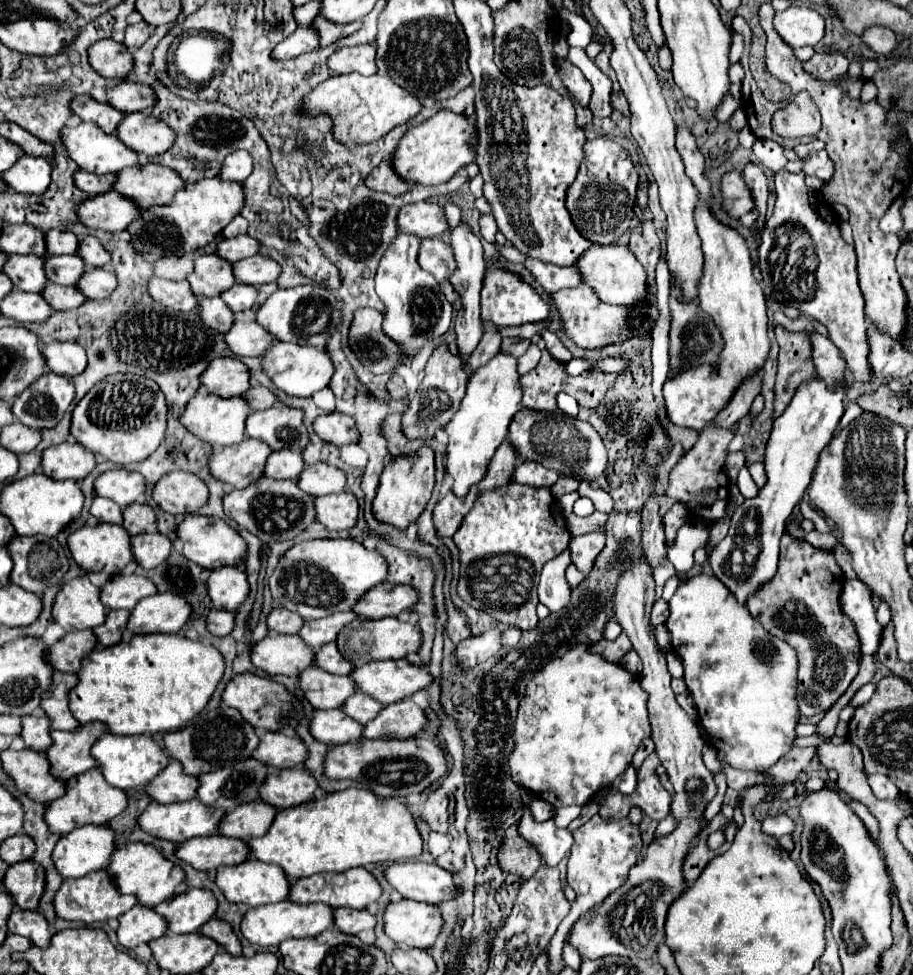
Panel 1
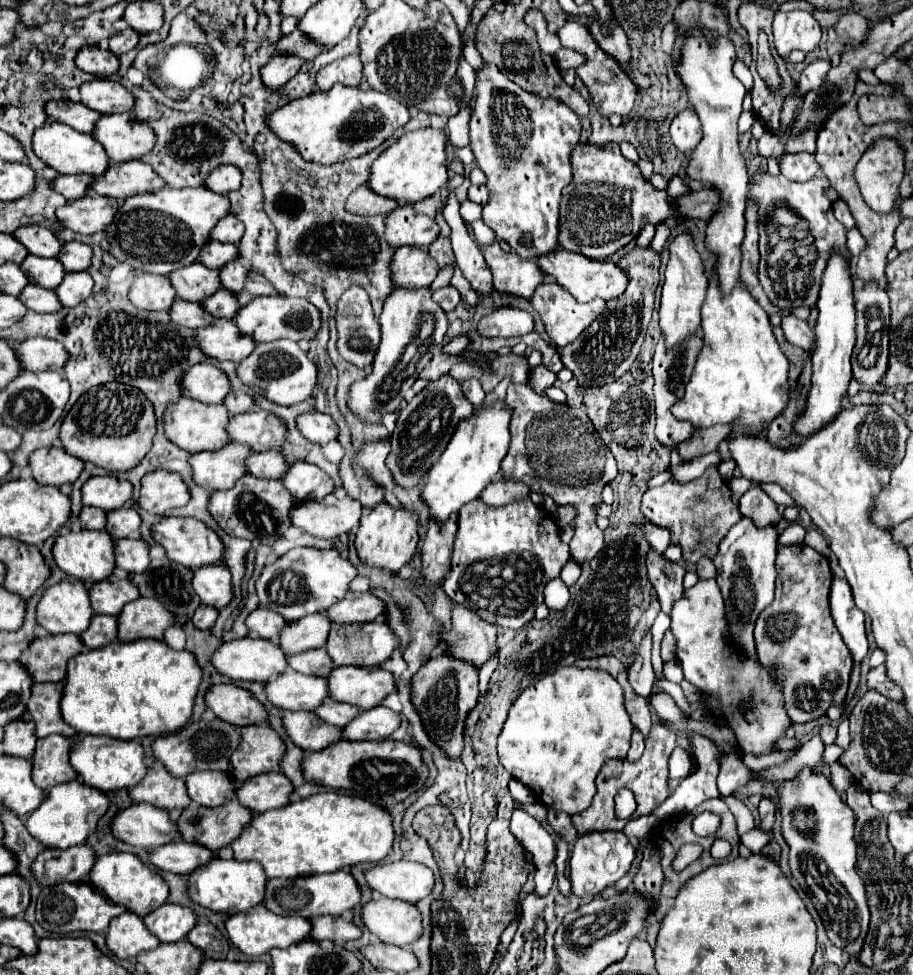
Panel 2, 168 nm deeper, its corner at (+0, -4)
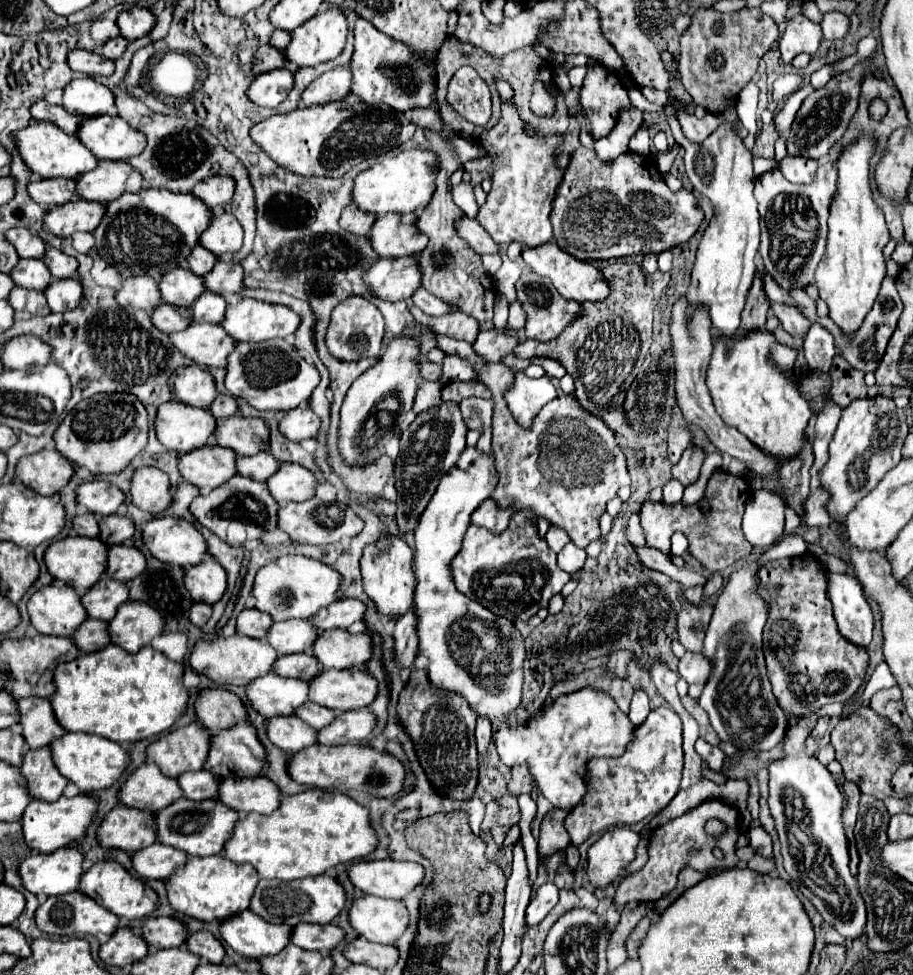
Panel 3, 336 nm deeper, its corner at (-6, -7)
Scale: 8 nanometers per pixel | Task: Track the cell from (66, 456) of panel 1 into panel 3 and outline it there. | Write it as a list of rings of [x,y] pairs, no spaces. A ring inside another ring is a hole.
[[[40,450],[20,458],[16,476],[42,496],[58,494],[74,476],[74,466],[58,450]]]

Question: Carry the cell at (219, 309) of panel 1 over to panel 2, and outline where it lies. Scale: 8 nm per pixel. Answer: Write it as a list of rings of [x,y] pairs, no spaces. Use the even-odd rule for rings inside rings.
[[[176,299],[172,303],[172,307],[168,309],[168,315],[174,323],[190,329],[206,327],[208,323],[212,323],[212,315],[208,315],[200,303],[188,303],[182,299]]]

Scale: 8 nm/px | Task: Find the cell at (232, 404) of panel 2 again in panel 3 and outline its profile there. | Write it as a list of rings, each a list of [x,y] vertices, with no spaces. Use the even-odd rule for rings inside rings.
[[[220,394],[212,402],[210,410],[212,410],[212,414],[216,418],[230,418],[230,416],[234,416],[238,412],[238,402],[236,402],[236,398],[232,398],[228,394]]]

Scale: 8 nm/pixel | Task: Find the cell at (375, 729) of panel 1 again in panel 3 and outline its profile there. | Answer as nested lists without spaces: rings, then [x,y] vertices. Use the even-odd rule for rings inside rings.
[[[368,708],[354,710],[354,712],[342,712],[330,726],[320,730],[318,742],[326,746],[360,744],[372,734],[374,728],[376,728],[376,716]]]

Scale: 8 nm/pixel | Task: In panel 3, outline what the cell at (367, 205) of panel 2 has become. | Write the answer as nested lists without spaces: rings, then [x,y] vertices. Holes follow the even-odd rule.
[[[348,204],[342,212],[342,218],[340,218],[340,226],[352,234],[368,234],[372,224],[374,224],[376,216],[372,216],[370,212],[362,212],[358,206]]]

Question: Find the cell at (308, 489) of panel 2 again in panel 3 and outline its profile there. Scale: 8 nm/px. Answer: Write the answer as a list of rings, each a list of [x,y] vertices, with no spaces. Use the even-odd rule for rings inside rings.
[[[284,462],[280,470],[268,478],[266,486],[278,504],[304,502],[316,494],[318,480],[308,468],[300,464]]]

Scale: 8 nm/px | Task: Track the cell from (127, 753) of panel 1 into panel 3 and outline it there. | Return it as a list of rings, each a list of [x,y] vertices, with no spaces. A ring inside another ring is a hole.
[[[66,732],[60,740],[54,740],[50,744],[54,764],[58,766],[60,774],[66,776],[70,782],[74,782],[80,792],[96,792],[110,788],[116,784],[126,768],[130,766],[130,750],[120,746],[118,742],[108,742],[106,738],[98,738],[94,734],[82,734],[82,732]]]

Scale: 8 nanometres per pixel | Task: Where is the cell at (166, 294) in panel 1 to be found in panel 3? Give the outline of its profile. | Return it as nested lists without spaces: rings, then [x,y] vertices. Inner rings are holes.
[[[150,276],[128,278],[116,298],[135,322],[151,322],[152,311],[162,302],[158,282]]]

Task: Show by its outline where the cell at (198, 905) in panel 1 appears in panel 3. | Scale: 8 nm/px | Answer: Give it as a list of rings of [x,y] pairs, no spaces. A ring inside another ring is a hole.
[[[174,916],[146,918],[142,936],[154,948],[176,948],[186,942],[188,926]]]

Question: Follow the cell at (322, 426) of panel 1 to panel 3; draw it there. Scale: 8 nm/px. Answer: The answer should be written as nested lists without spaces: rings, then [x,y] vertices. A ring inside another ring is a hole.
[[[294,408],[288,414],[284,414],[280,422],[280,432],[292,442],[316,438],[318,430],[320,430],[320,418],[312,410]]]

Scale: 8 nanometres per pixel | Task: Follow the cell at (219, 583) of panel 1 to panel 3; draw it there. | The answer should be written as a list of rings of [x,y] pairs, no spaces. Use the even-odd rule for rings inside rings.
[[[206,558],[186,570],[186,588],[196,602],[212,606],[226,592],[226,570],[214,558]]]

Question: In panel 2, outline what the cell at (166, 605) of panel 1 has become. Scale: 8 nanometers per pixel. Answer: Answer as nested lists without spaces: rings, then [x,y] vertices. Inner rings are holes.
[[[140,597],[124,607],[118,615],[118,641],[130,643],[138,639],[162,639],[164,631],[174,623],[156,599]]]

